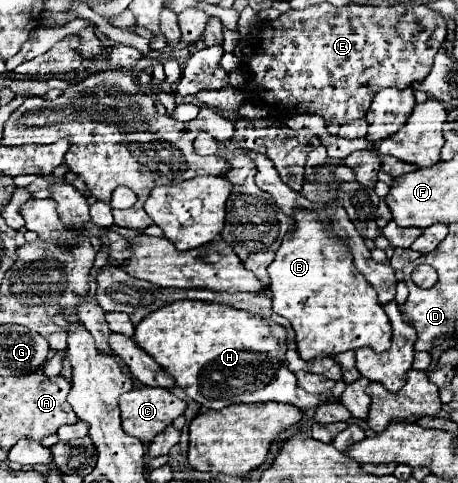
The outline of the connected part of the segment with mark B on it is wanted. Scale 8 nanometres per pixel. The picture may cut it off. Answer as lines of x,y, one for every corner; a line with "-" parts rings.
297,209
293,217
295,231
283,239
279,251
275,253
275,261
269,265
269,289
273,299
273,311
285,317
295,329
299,357
311,361
315,357
331,357
349,349
355,351
359,347
371,347
375,353
387,351
391,347
391,323
377,301
377,291
365,281
365,277
353,265
353,255
349,247
343,241
339,241
325,227
325,223
321,223
315,211

